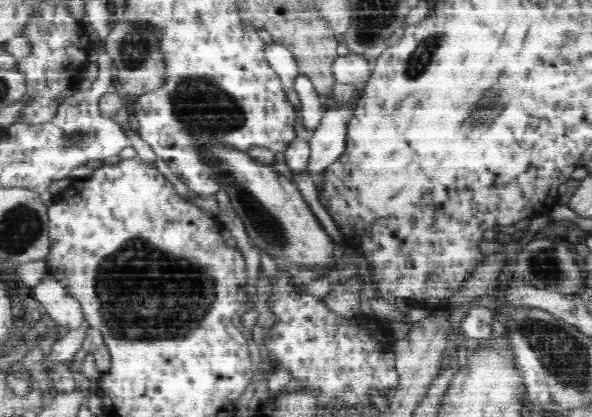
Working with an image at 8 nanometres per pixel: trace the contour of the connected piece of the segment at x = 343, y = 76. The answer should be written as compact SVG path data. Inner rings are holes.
M351 53L351 56L339 56L333 60L331 67L333 67L336 82L353 85L369 80L374 70L374 61Z

